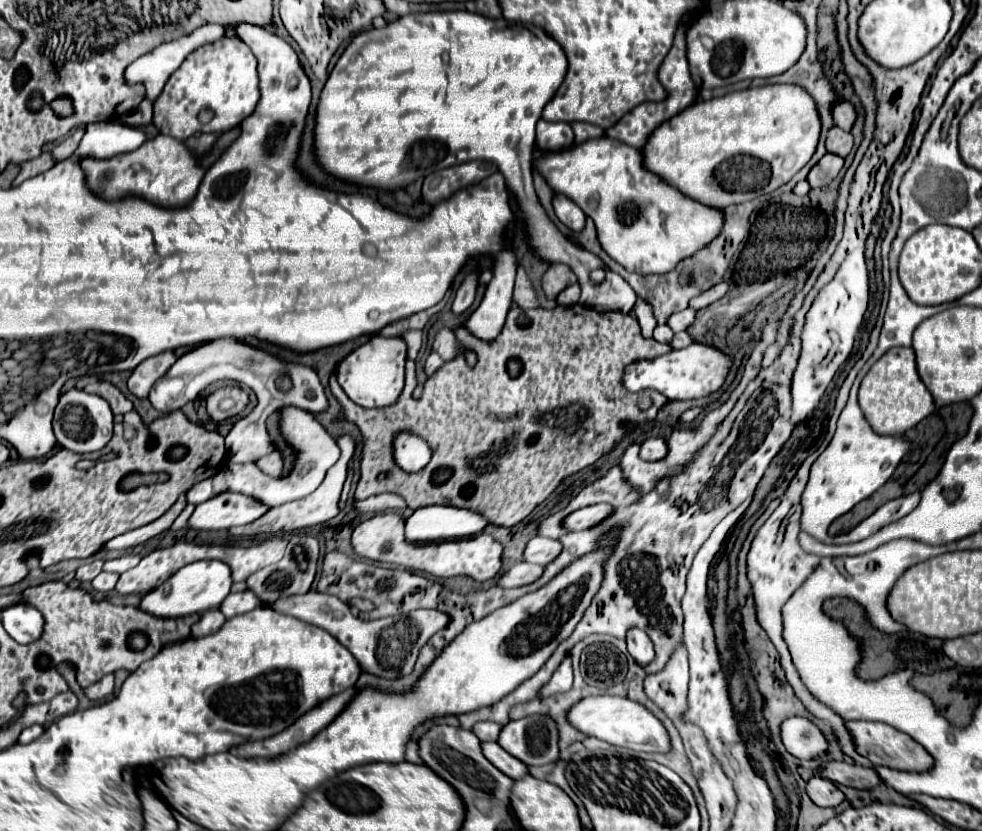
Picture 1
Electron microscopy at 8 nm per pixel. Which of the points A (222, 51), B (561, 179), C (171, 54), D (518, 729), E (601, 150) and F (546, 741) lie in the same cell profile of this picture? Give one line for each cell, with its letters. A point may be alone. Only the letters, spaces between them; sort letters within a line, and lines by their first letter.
A
B E
C
D F

